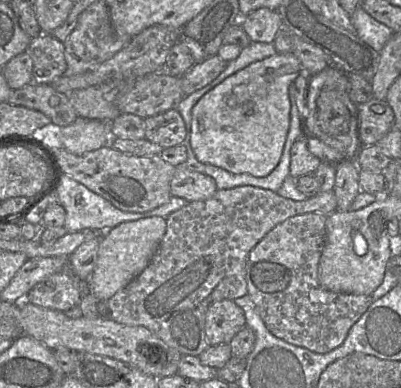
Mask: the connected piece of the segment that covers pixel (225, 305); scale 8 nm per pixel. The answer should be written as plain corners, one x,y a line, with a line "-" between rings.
223,299
209,305
205,314
205,334
209,346
227,343
246,326
242,308
233,300

